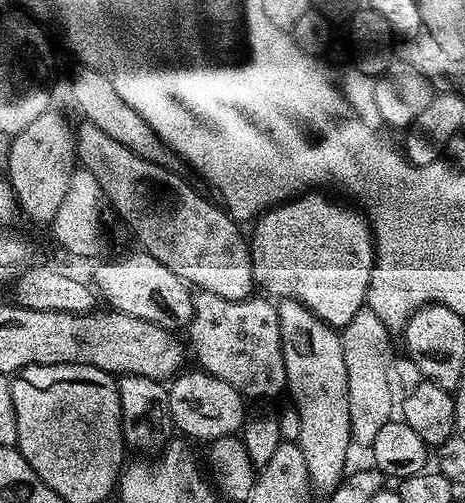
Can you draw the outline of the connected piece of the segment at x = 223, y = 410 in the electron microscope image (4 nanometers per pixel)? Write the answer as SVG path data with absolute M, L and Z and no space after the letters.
M185 370L174 376L168 385L169 413L176 431L186 432L181 434L190 441L205 440L204 442L240 433L241 425L245 423L247 415L246 397L237 392L235 386L223 382L223 378L215 378L200 370L189 371Z

